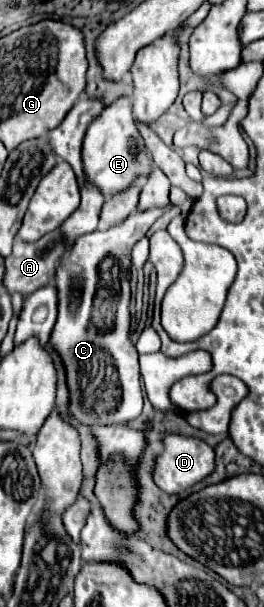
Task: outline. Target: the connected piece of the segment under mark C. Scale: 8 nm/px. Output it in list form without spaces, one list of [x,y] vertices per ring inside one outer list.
[[[150,209],[132,213],[126,221],[106,229],[78,237],[70,255],[64,255],[60,269],[56,269],[58,291],[58,319],[52,329],[50,345],[60,355],[66,371],[66,387],[70,393],[68,415],[76,423],[86,425],[118,425],[136,419],[142,411],[141,375],[139,354],[130,341],[130,253],[132,247],[146,235],[150,225],[168,209]]]

